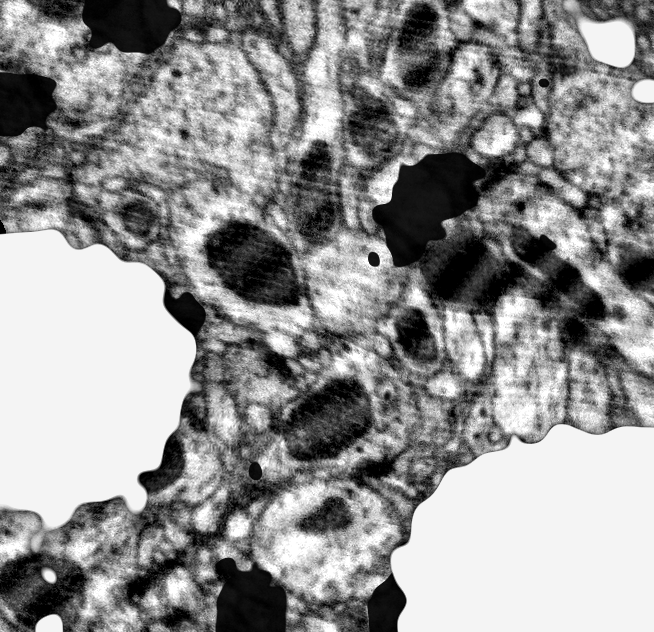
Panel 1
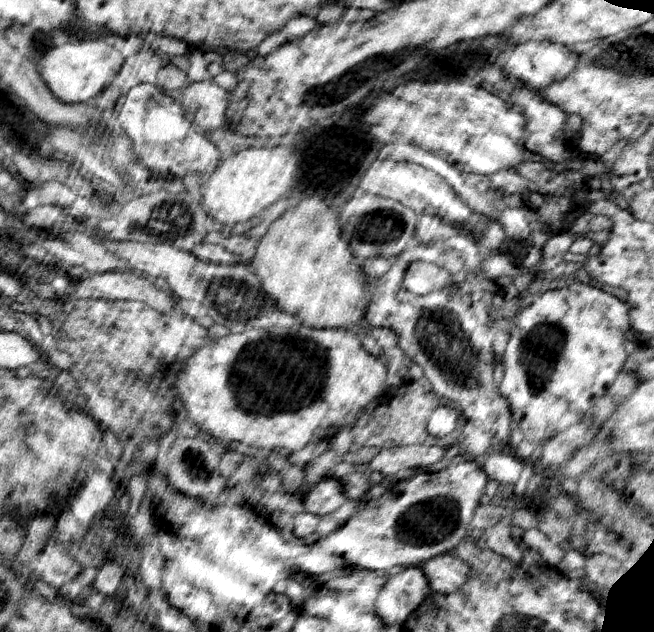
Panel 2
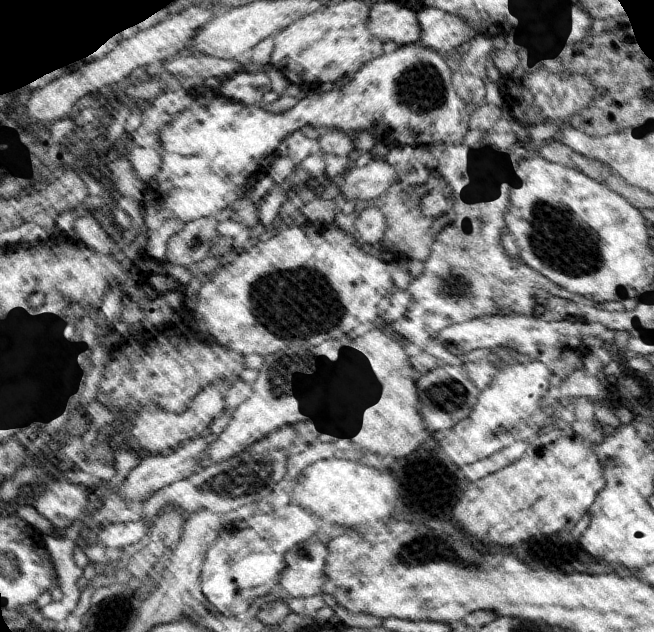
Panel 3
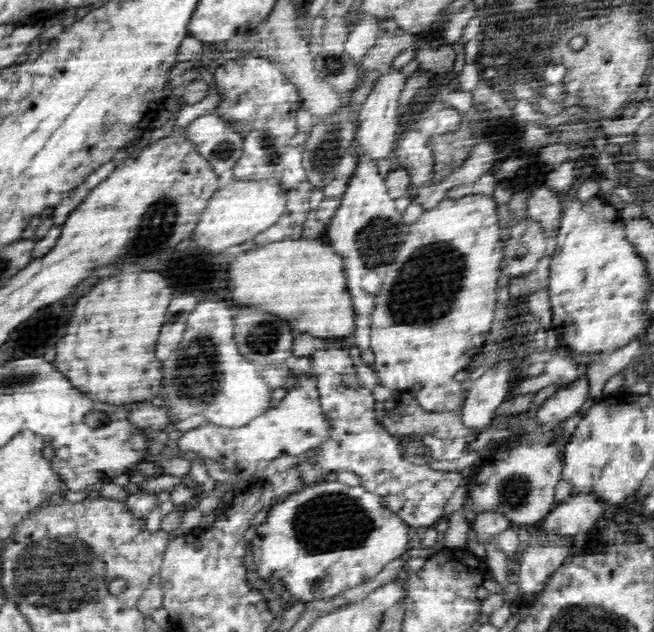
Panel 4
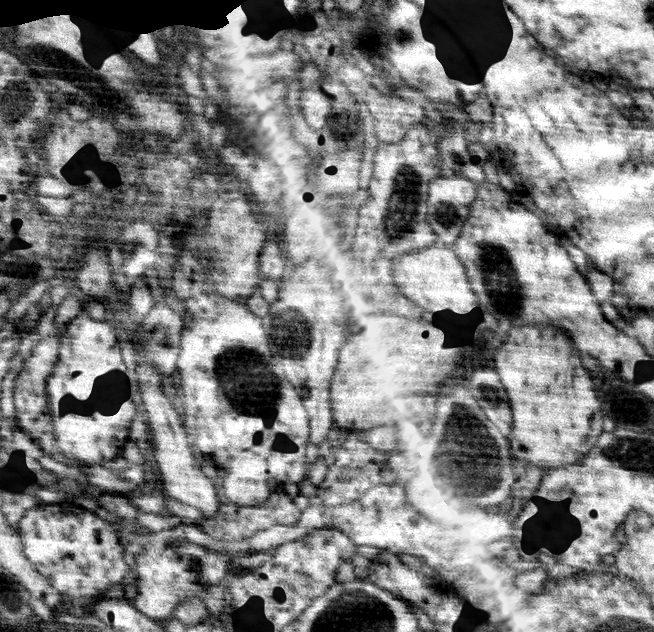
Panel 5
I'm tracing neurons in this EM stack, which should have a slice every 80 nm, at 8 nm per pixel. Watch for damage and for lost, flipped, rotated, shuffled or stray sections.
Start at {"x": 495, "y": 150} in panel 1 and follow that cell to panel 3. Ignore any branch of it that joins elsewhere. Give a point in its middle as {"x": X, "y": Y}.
{"x": 304, "y": 577}

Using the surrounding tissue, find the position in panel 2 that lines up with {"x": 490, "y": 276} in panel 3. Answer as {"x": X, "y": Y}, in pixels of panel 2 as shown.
{"x": 473, "y": 338}

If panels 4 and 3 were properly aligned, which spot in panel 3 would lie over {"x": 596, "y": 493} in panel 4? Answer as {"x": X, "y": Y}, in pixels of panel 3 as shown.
{"x": 376, "y": 22}

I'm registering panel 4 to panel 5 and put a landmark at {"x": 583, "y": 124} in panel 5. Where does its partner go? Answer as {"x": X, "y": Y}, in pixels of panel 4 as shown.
{"x": 84, "y": 60}

